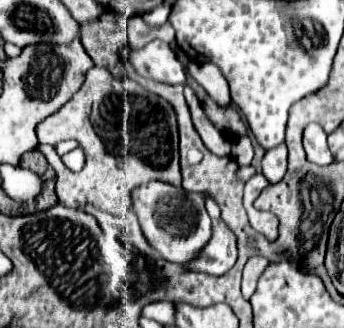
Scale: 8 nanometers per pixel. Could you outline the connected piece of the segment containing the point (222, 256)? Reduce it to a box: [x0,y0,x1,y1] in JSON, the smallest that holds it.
[187,196,237,276]

